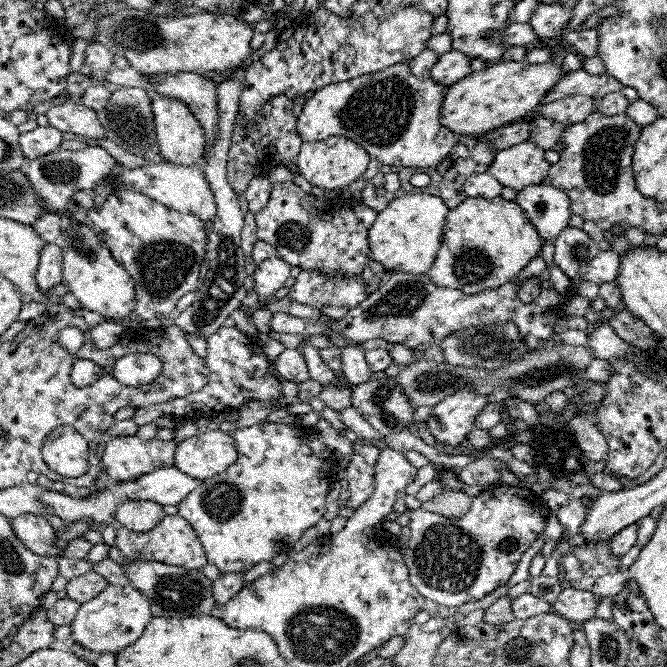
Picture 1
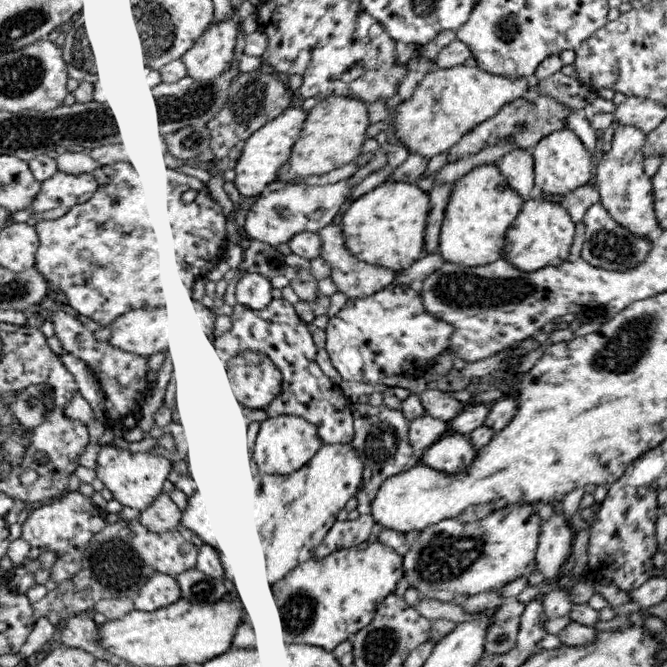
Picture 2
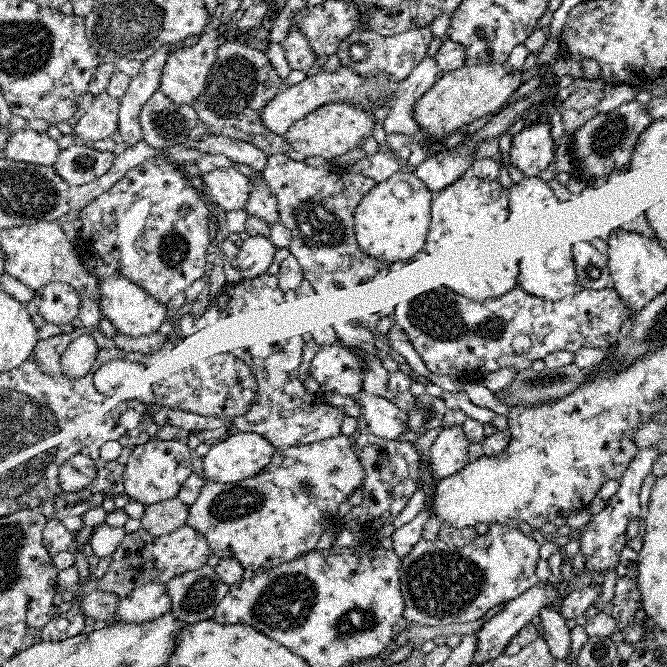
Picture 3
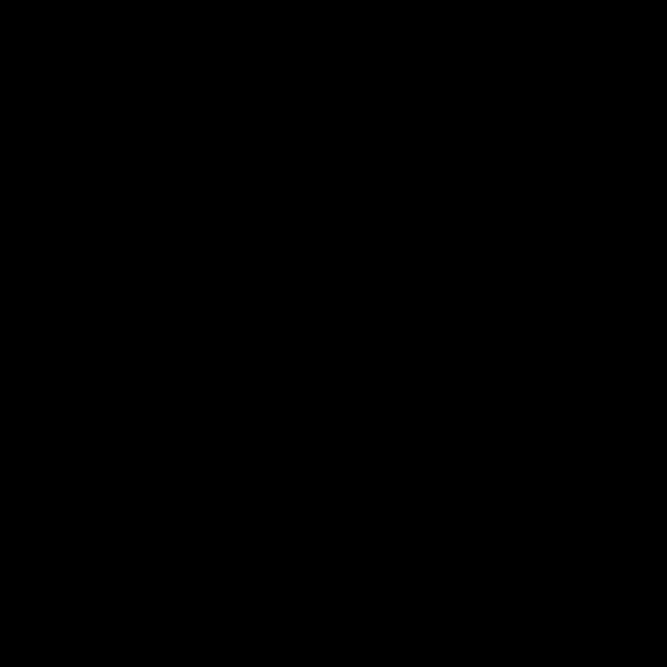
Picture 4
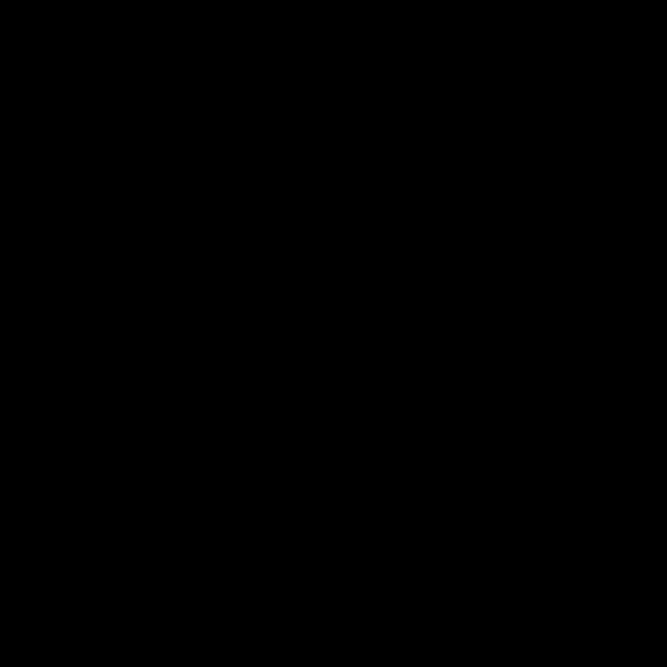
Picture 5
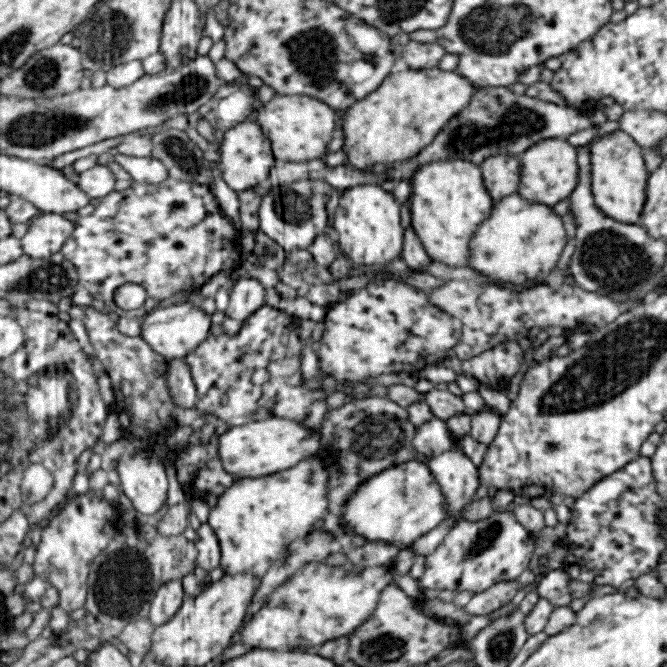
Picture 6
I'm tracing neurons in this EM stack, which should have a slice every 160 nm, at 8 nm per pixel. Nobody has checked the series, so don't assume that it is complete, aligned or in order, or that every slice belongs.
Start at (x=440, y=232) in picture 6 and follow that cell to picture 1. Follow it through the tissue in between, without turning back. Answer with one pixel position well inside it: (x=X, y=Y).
(x=488, y=242)

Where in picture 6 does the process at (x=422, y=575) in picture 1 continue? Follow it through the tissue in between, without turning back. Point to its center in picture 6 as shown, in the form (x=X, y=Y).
(x=501, y=549)

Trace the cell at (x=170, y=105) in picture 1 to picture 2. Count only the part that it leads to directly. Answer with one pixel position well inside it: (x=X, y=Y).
(x=215, y=55)

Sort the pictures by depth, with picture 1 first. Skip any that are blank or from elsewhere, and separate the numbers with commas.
1, 3, 2, 6

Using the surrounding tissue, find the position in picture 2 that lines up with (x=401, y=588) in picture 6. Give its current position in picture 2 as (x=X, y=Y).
(x=401, y=576)

